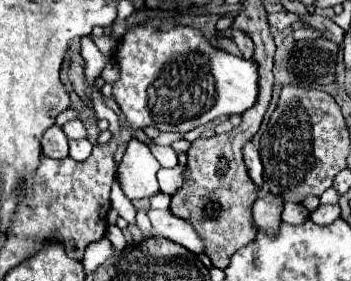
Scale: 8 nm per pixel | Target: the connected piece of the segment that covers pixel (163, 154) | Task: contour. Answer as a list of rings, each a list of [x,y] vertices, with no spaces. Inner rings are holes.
[[[150,145],[152,155],[158,159],[158,163],[162,167],[176,167],[178,165],[178,157],[174,153],[172,147],[160,147],[160,145]]]

